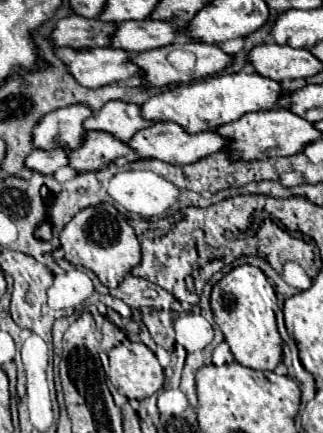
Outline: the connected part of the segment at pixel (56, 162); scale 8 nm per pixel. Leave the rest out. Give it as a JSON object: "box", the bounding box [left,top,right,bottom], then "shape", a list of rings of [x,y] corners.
{"box":[26,149,68,173],"shape":[[[34,149],[28,157],[26,157],[26,165],[36,171],[36,173],[54,173],[58,167],[68,165],[68,149],[52,149],[52,151],[44,151],[44,149]]]}

